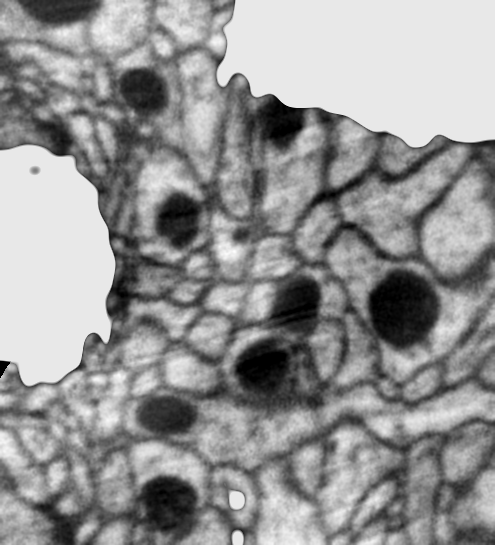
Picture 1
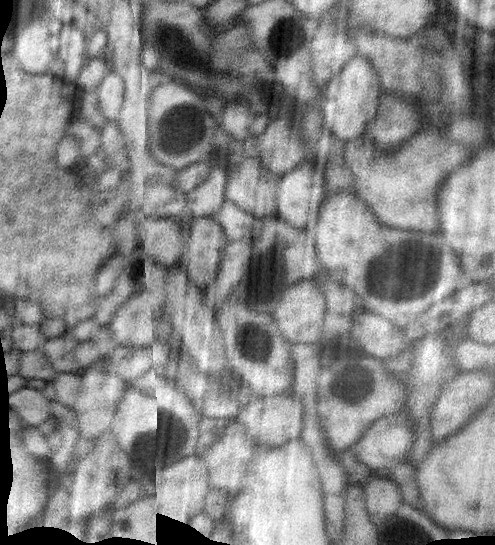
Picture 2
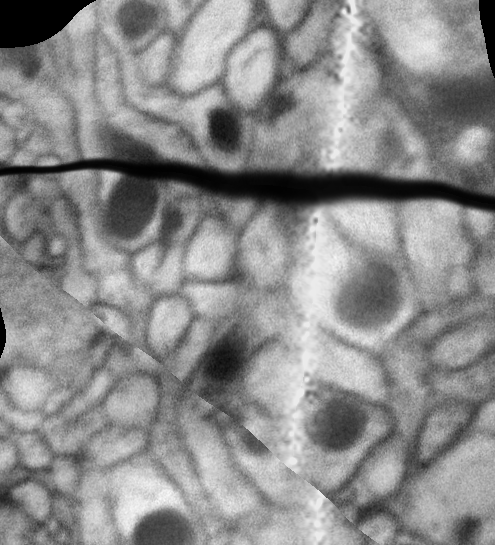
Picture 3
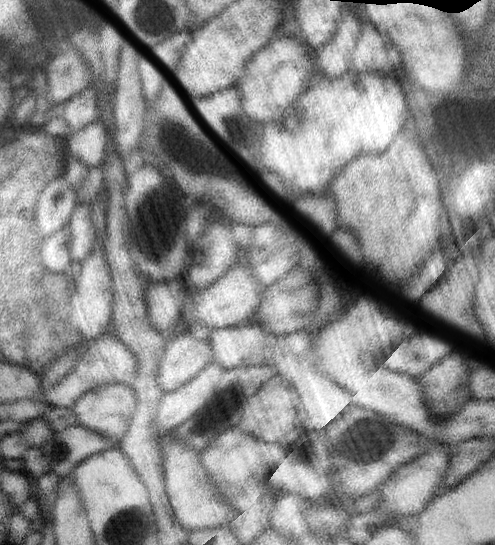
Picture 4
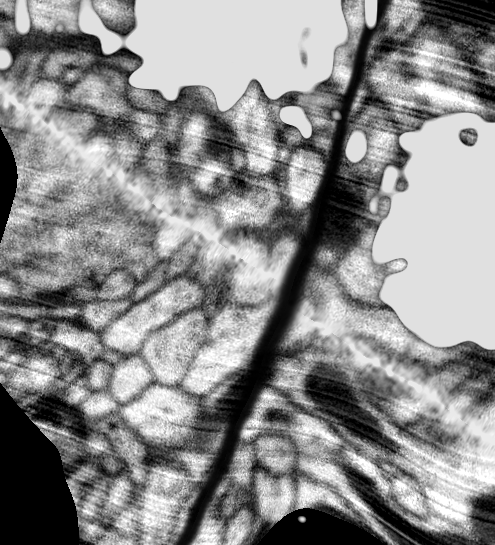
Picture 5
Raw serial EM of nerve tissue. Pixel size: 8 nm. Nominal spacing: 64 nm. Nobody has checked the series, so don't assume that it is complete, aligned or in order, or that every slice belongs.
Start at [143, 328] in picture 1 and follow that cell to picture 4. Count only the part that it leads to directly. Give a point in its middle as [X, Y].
[109, 413]

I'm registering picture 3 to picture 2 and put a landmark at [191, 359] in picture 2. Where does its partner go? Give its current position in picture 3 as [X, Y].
[191, 457]

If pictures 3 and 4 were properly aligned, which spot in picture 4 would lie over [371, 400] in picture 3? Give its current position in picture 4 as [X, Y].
[403, 423]

